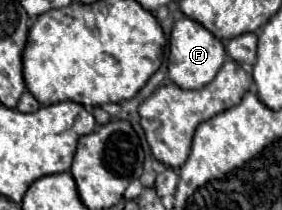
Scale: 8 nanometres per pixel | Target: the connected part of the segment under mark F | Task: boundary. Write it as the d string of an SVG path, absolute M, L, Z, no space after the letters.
M180 17L174 23L172 35L170 35L170 57L168 57L168 71L170 79L182 87L182 89L202 89L208 85L216 73L220 71L222 63L226 61L226 49L220 39L216 39L206 27L196 23L194 19Z

